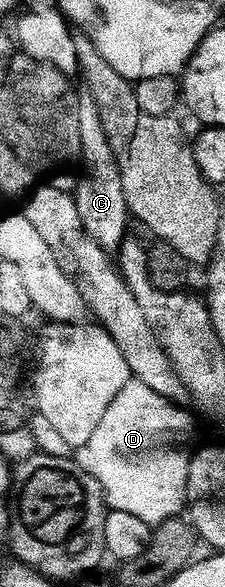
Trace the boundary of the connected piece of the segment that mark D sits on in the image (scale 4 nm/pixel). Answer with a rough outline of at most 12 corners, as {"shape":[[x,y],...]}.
{"shape":[[140,380],[74,459],[150,526],[188,494],[192,416]]}

